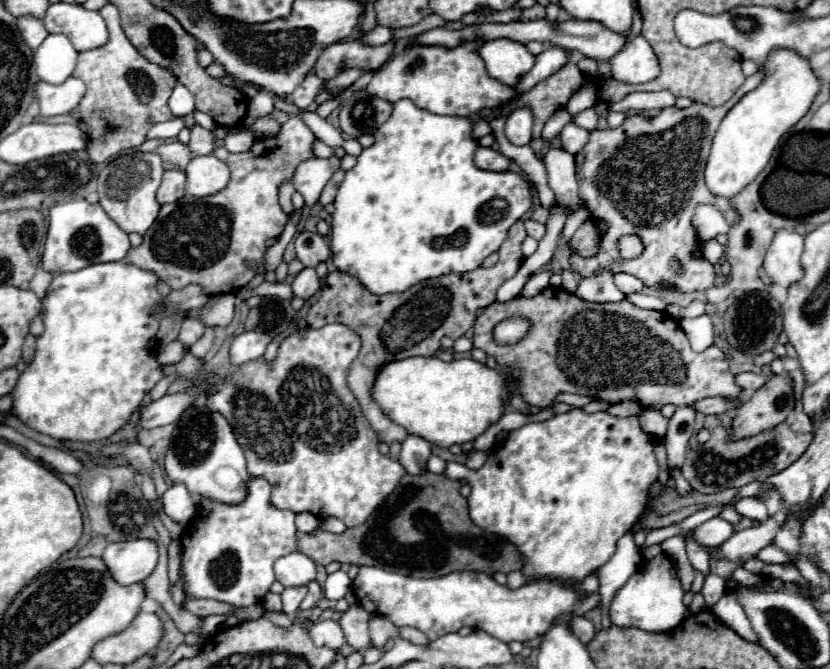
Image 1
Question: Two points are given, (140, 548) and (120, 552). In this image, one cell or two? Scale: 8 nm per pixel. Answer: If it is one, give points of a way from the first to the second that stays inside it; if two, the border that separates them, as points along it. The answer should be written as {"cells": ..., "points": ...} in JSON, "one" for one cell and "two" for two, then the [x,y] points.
{"cells":"one","points":[[131,555]]}

